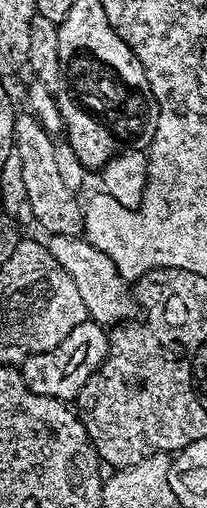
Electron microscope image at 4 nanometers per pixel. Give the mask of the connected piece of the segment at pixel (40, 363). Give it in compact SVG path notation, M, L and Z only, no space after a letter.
M89 318L74 326L74 330L70 330L70 334L66 334L66 338L58 342L58 346L27 356L23 364L19 365L18 371L24 377L28 389L34 394L72 402L90 378L90 374L94 374L100 368L107 353L108 332L105 325L97 324Z

